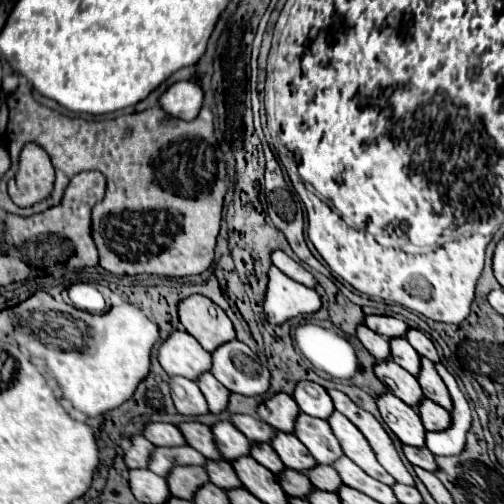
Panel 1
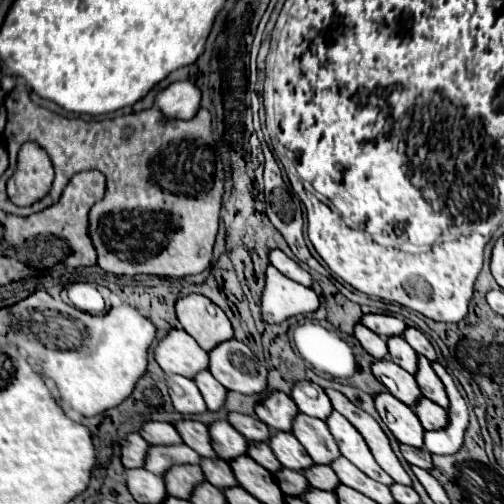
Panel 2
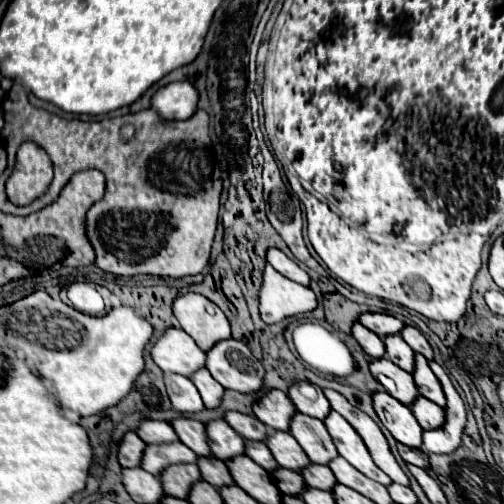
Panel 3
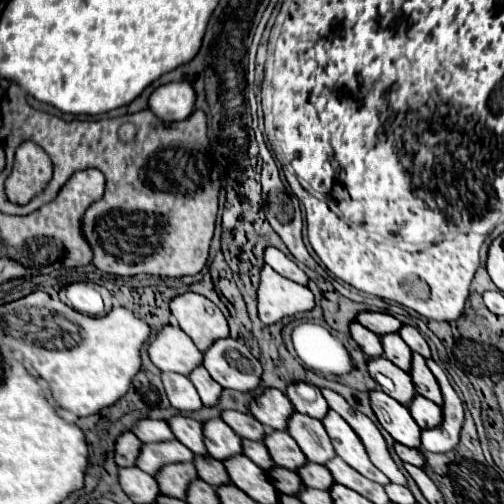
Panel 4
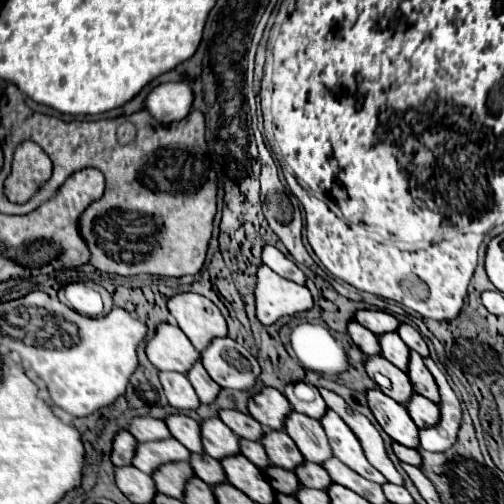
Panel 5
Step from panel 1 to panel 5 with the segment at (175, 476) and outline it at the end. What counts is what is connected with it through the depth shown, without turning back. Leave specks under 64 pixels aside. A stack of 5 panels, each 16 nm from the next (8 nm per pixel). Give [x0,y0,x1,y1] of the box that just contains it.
[152,462,194,498]

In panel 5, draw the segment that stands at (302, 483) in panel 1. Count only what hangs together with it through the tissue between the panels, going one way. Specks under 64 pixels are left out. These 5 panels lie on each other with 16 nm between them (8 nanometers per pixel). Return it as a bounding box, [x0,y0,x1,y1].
[266,466,300,494]

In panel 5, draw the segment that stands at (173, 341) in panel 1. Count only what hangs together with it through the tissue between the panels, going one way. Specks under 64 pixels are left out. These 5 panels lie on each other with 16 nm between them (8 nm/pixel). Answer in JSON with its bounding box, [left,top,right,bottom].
[144,322,200,374]

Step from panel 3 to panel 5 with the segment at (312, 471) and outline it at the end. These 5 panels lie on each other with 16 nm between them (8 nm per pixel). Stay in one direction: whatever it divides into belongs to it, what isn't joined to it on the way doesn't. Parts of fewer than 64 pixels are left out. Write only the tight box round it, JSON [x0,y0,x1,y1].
[294,462,332,490]

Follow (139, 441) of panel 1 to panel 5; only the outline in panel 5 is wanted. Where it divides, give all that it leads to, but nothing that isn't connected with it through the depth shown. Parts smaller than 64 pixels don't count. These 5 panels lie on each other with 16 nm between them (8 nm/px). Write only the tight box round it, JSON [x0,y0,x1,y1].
[110,430,136,466]

